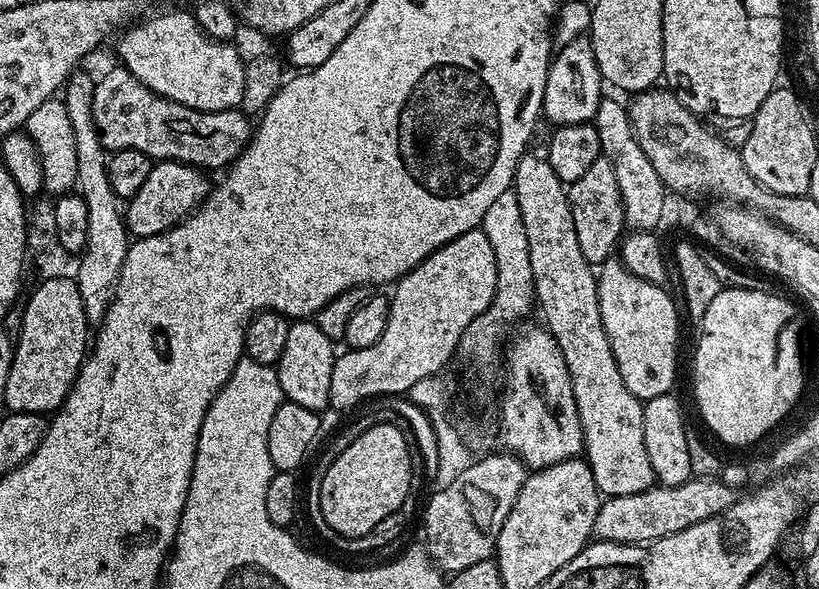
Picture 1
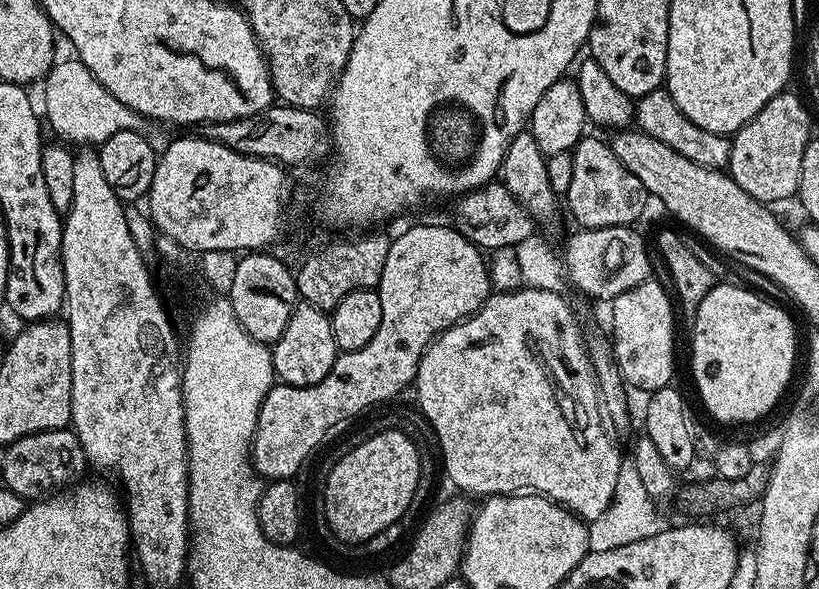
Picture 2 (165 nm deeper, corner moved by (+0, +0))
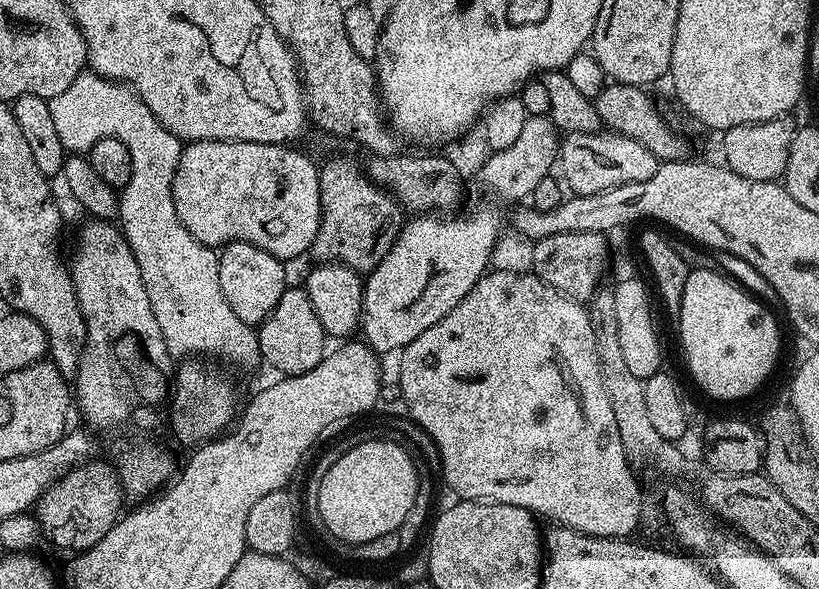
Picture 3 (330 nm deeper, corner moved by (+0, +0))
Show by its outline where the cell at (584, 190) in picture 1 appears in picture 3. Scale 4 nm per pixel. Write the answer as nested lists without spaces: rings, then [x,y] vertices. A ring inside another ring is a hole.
[[[567,133],[558,144],[558,168],[564,171],[562,180],[575,195],[598,194],[602,190],[616,188],[630,182],[646,182],[656,173],[658,161],[646,146],[629,136],[619,134]],[[565,139],[565,140],[564,140]],[[572,187],[572,188],[571,188]]]

